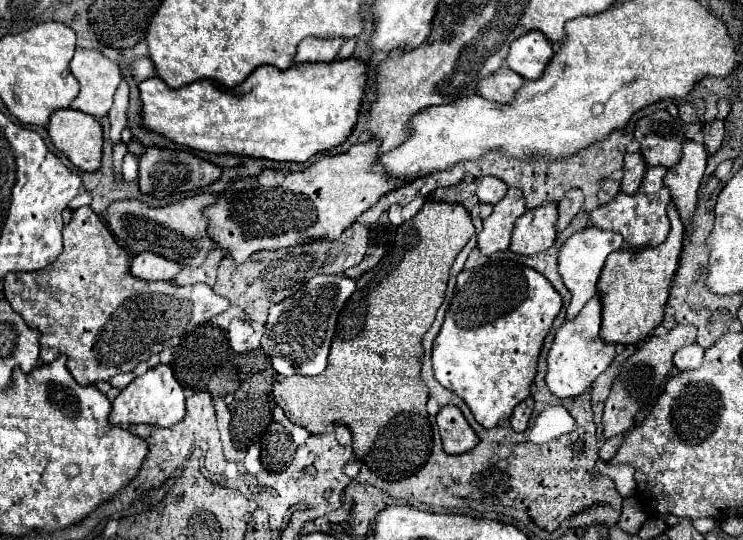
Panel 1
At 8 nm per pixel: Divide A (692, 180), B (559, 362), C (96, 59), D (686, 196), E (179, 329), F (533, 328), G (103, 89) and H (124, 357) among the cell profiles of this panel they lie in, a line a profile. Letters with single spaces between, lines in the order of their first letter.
A D
B
C G
E H
F

